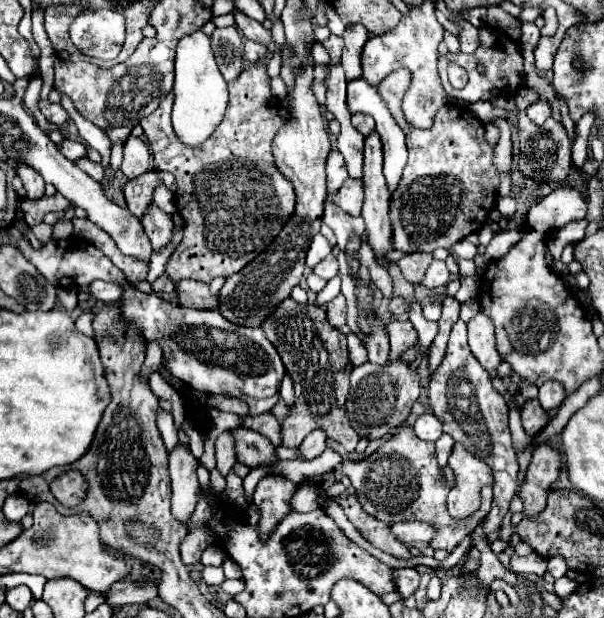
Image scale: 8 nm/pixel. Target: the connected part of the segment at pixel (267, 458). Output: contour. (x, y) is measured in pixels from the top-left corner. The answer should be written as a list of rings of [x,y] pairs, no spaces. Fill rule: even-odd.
[[[237,427],[237,429],[231,429],[231,435],[235,441],[237,461],[247,465],[249,469],[277,461],[275,453],[273,453],[273,449],[275,449],[273,443],[267,437],[263,437],[261,433],[245,429],[245,427]]]

